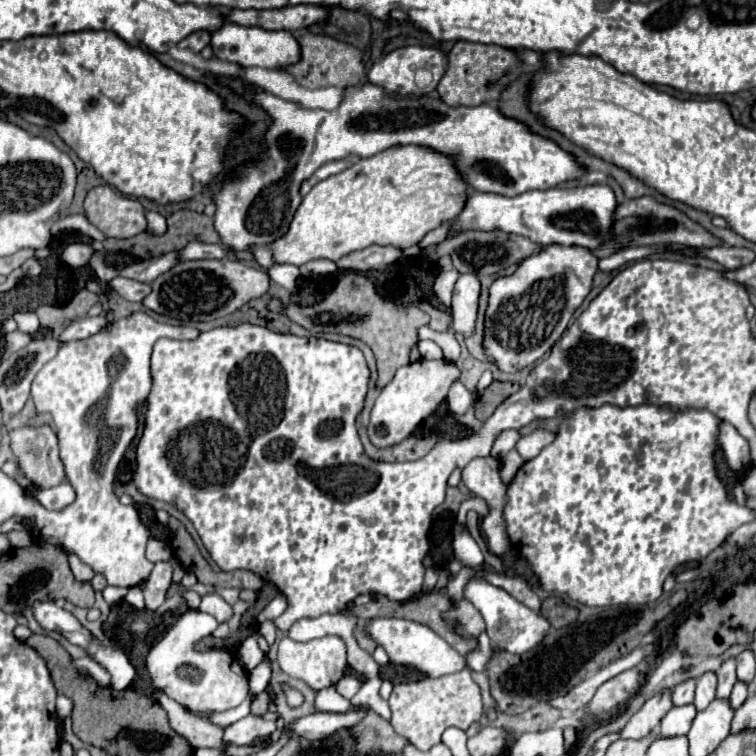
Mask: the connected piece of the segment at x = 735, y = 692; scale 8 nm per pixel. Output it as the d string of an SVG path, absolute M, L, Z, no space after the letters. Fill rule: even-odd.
M738 680L738 682L734 684L734 688L732 688L732 696L730 696L732 706L734 706L734 708L740 708L740 706L744 704L746 698L748 698L748 686L746 686L742 680Z

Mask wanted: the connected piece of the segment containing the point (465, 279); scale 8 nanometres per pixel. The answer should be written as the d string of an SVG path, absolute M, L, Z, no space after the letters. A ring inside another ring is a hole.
M460 274L452 296L452 316L454 330L460 332L464 338L470 338L476 330L478 300L480 300L480 282L476 274Z

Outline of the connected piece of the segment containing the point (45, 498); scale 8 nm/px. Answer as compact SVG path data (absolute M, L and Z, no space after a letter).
M62 482L54 488L34 492L34 498L38 502L42 502L42 506L48 510L60 510L60 508L66 508L68 504L72 504L72 500L76 498L76 490L72 488L72 484Z

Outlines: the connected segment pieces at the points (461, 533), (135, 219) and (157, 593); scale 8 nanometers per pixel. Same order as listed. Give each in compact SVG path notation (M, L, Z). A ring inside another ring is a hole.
M456 526L456 528L454 528L452 548L454 548L456 560L460 560L462 566L480 568L480 566L484 564L484 556L482 552L480 552L478 544L474 542L474 538L470 536L468 528L464 528L464 526Z
M96 186L84 198L84 210L90 224L108 238L132 238L146 230L144 208L138 200L122 196L110 186Z
M158 562L146 580L142 592L146 600L146 610L154 612L166 598L166 590L172 584L172 564L170 562Z

